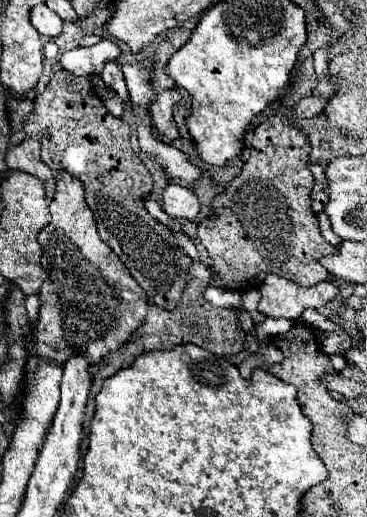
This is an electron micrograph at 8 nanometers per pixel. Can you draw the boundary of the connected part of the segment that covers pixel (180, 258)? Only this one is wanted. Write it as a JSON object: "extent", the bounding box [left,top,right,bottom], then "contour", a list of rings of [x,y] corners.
{"extent":[25,69,191,309],"contour":[[[63,69],[51,77],[25,121],[27,137],[39,137],[41,131],[51,133],[51,137],[41,139],[43,163],[55,173],[65,171],[83,181],[85,201],[97,221],[99,237],[119,255],[147,293],[151,305],[175,309],[189,281],[191,257],[177,245],[173,233],[153,219],[143,205],[153,189],[153,181],[129,143],[129,125],[107,111],[89,77],[73,77],[73,73]]]}

